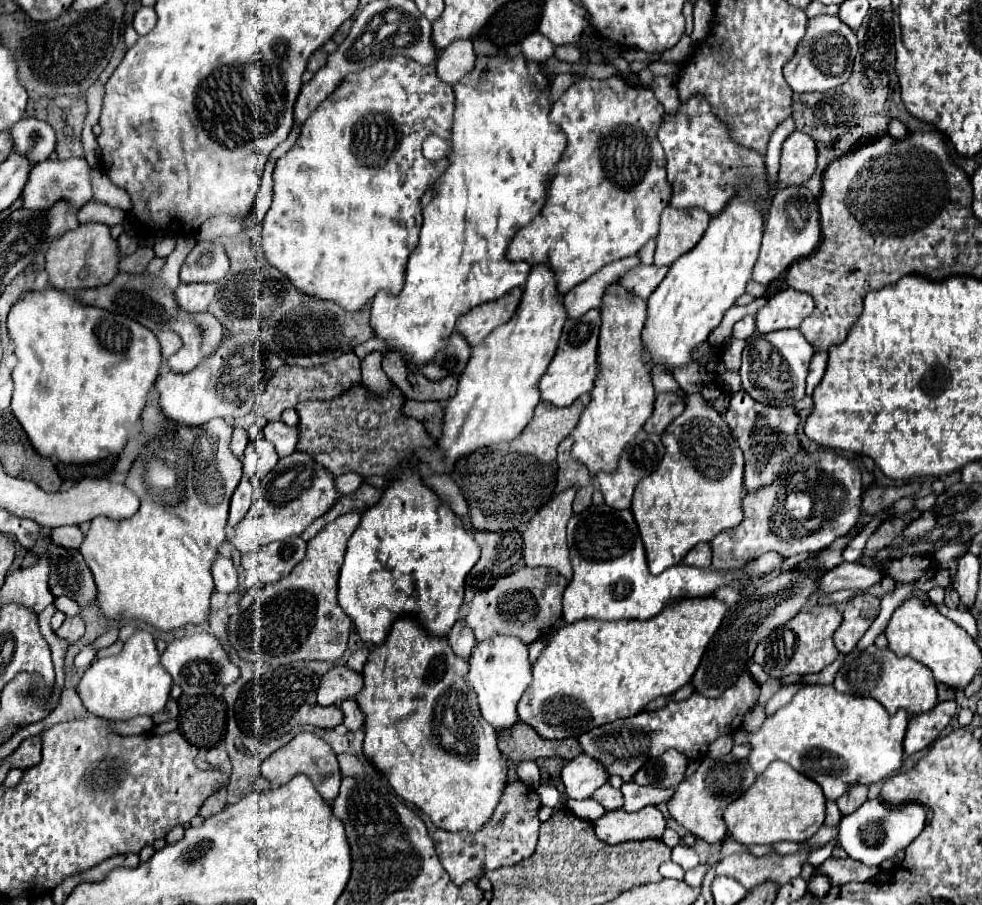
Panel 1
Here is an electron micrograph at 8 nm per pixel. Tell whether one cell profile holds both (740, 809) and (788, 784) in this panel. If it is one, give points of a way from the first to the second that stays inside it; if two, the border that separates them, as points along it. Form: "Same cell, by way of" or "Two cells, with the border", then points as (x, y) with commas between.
Same cell, by way of (762, 798)

